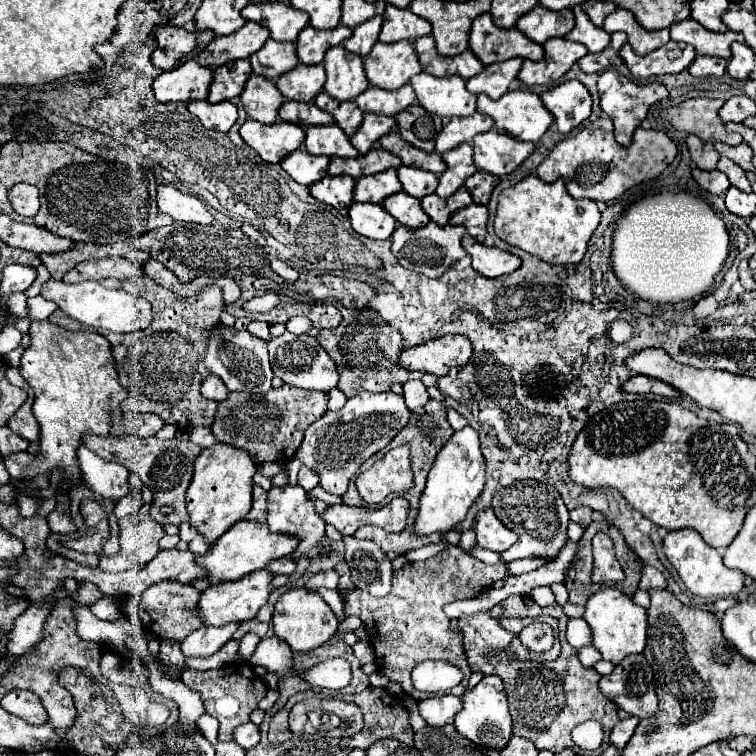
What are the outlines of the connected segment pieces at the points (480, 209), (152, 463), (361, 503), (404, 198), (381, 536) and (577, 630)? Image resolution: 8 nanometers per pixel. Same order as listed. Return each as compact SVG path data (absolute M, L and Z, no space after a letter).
M471 204L467 208L461 208L449 218L449 224L463 224L467 232L477 240L485 240L485 224L487 224L487 206Z
M95 434L83 436L83 444L89 446L97 456L105 460L113 460L125 466L129 472L139 474L143 484L149 486L153 492L153 502L157 504L155 510L161 512L163 506L173 508L171 512L173 524L179 524L189 518L185 508L185 490L193 474L193 458L201 452L201 446L193 444L191 440L177 440L177 438L159 440L159 438L139 438L139 436L95 436Z
M354 477L350 480L348 489L346 493L342 496L342 501L344 504L347 504L350 506L357 506L357 507L380 508L380 506L385 506L385 504L387 504L388 501L390 501L390 496L388 496L385 499L385 502L382 502L376 506L368 505L358 494L358 491L355 485L355 480L356 479Z
M397 192L397 194L391 194L389 198L383 200L383 208L403 226L415 230L415 228L421 228L421 226L427 226L429 224L429 216L421 210L421 204L417 198L409 196L407 192Z
M407 524L407 528L403 532L397 532L389 534L383 529L362 529L354 533L355 538L367 538L367 540L373 540L377 542L385 552L395 552L395 554L405 554L409 550L415 550L415 548L421 548L421 546L427 546L431 542L439 542L441 536L439 534L431 534L429 538L417 538L411 530L411 526Z
M571 618L569 624L567 624L567 634L565 636L567 636L567 642L577 650L581 650L585 646L591 646L591 640L593 640L591 628L583 618Z

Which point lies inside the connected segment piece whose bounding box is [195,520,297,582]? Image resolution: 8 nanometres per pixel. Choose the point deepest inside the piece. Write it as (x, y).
(248, 546)

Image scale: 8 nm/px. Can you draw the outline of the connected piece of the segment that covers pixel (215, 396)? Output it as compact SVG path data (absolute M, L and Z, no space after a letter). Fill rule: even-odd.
M207 376L203 382L201 382L201 394L205 396L205 398L209 398L209 400L217 400L217 402L221 402L227 394L229 394L229 390L225 388L225 384L221 382L221 378L217 378L217 376Z

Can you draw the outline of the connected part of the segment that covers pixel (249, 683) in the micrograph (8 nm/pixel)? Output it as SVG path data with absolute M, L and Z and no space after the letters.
M233 662L223 668L200 671L204 673L204 679L217 684L217 698L203 700L205 712L219 720L219 740L231 740L233 730L245 722L249 722L249 714L257 708L259 700L265 696L267 686L263 686L261 678L253 672L253 668L247 662Z

